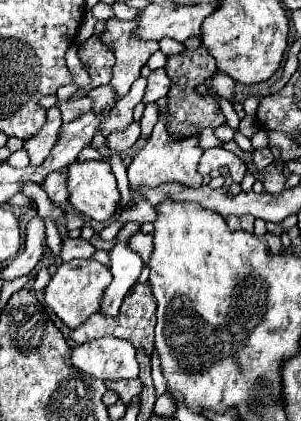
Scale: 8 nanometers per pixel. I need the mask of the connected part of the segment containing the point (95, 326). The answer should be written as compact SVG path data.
M136 282L132 286L132 290L126 294L118 316L110 318L110 316L104 316L102 312L96 312L96 314L92 314L92 318L88 322L82 324L82 328L76 328L70 334L70 338L74 344L84 344L84 342L90 342L94 338L116 336L116 338L124 338L124 340L132 342L132 346L136 350L144 350L150 356L154 352L154 326L156 326L156 298L150 290L150 284Z

